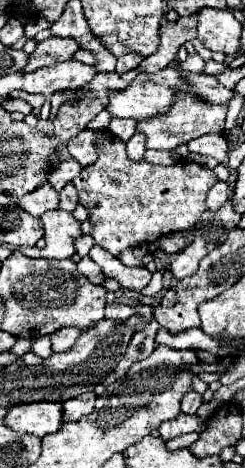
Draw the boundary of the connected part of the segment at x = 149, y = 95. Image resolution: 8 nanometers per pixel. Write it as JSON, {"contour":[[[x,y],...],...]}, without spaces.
{"contour":[[[167,66],[165,70],[161,70],[157,74],[139,74],[137,80],[127,90],[123,90],[123,92],[111,92],[109,94],[107,112],[111,112],[117,118],[133,118],[137,122],[153,118],[153,116],[165,116],[171,110],[177,92],[187,92],[191,96],[199,96],[189,86],[189,82],[177,72],[177,68],[173,68],[173,66]]]}

